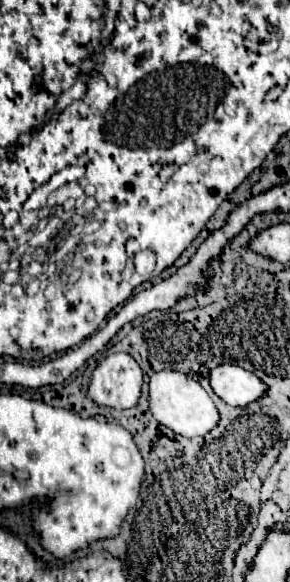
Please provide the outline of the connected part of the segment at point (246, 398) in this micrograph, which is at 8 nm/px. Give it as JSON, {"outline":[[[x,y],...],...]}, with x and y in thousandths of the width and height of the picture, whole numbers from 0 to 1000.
{"outline":[[[769,625],[728,636],[728,667],[790,698],[824,698],[824,701],[859,698],[866,691],[907,684],[921,674],[914,656],[900,649],[803,625]]]}

